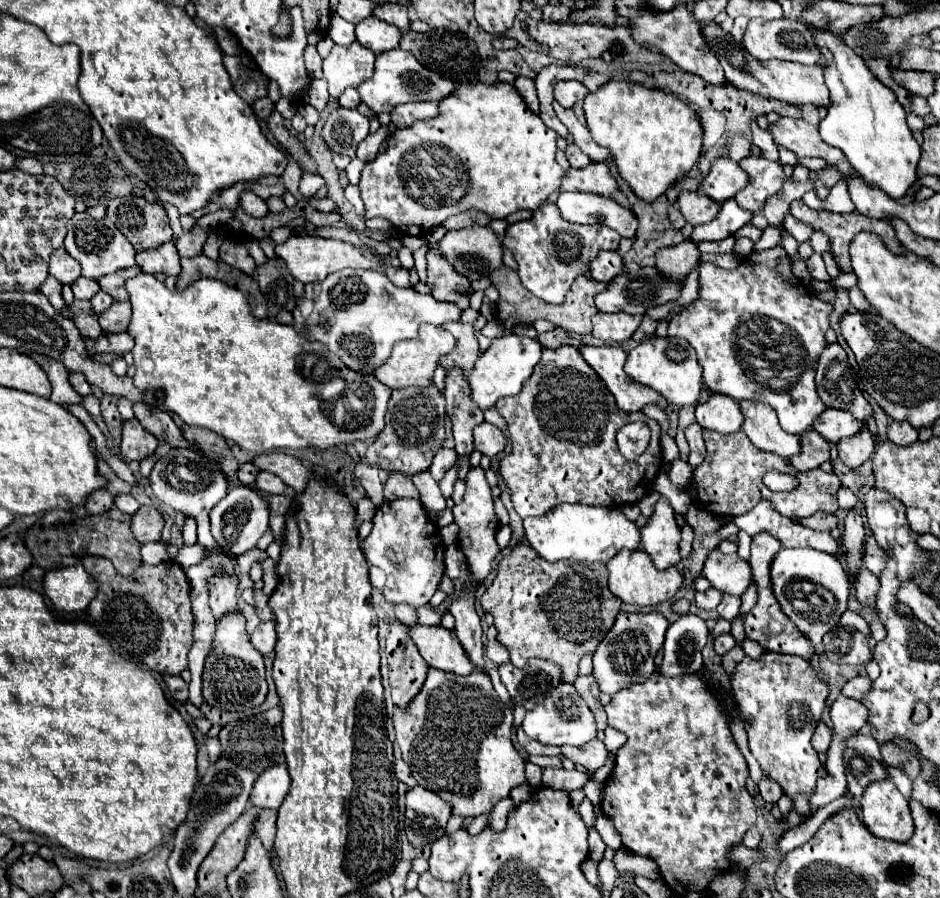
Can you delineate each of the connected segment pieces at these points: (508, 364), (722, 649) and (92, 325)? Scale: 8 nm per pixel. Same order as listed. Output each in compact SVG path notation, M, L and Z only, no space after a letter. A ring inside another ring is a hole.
M514 333L494 339L492 345L484 353L480 353L480 357L474 363L474 369L468 377L468 383L472 389L472 393L470 393L472 401L482 411L488 411L490 407L496 405L498 399L516 395L520 391L522 383L532 375L534 365L540 361L540 351L542 351L542 345L538 341L528 339L528 337L518 337Z
M726 633L726 635L720 635L720 637L716 637L714 639L714 651L718 653L718 655L726 655L730 649L734 649L736 647L736 641L734 641L734 637L730 635L730 633Z
M74 311L70 315L70 319L76 323L76 327L80 329L80 335L84 339L96 341L102 335L102 329L98 325L98 317L94 313L84 313L84 311Z

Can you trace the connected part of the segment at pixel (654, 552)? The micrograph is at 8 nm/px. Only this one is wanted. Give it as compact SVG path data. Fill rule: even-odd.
M666 497L656 503L652 517L640 527L640 545L658 569L668 569L680 561L680 527Z

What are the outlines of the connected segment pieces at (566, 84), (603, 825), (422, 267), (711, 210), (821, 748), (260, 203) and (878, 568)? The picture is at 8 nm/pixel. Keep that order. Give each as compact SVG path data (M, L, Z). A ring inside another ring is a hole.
M558 81L554 83L554 99L562 107L572 107L586 97L588 89L580 81Z
M602 812L598 815L595 826L607 847L617 851L622 847L622 841L620 834L614 827L613 821L609 819L611 818Z
M423 246L413 253L413 258L415 261L415 269L419 275L420 281L422 283L427 283L427 272L426 272L426 253L428 251L428 246Z
M680 191L676 203L678 203L678 209L684 215L686 223L690 223L690 225L710 223L720 209L720 205L716 205L716 201L712 201L710 197L706 197L704 193L698 193L698 191Z
M820 723L814 731L814 737L812 737L814 751L816 753L826 753L828 747L830 747L830 741L832 741L832 731L824 723Z
M242 191L240 195L240 207L252 215L252 217L264 217L268 213L268 205L264 199L260 199L256 193L252 191Z
M868 537L866 541L866 557L864 557L864 567L870 569L872 573L882 573L888 563L888 555L884 549L878 547L874 537Z

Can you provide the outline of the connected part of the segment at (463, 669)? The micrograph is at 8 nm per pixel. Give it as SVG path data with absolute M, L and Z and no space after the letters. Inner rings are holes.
M412 625L408 631L410 639L418 647L422 659L442 671L452 671L456 675L468 675L474 671L472 663L468 663L468 657L464 655L464 649L460 647L460 641L456 639L456 633L442 627L424 627L424 625Z

